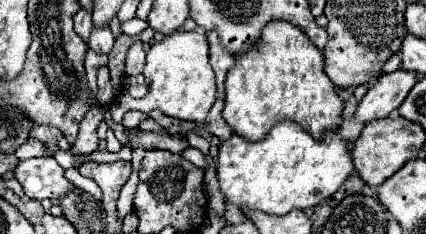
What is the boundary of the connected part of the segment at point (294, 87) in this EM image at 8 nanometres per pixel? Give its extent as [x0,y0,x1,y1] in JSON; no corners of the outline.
[223,21,343,141]

